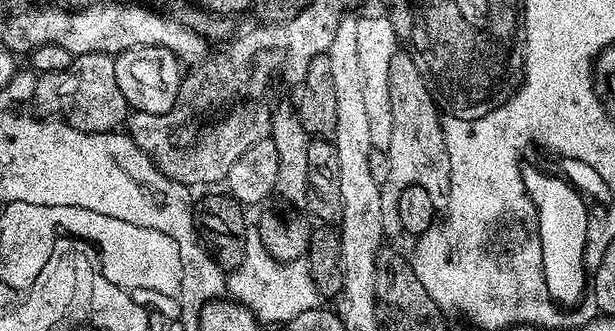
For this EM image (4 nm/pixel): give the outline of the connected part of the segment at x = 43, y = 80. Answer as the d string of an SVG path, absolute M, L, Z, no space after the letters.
M87 53L73 57L66 71L39 74L34 91L35 112L48 119L64 121L70 127L87 133L111 133L119 130L130 116L130 106L126 103L126 95L122 95L122 90L118 87L118 79L114 75L115 62L115 56L110 53Z

